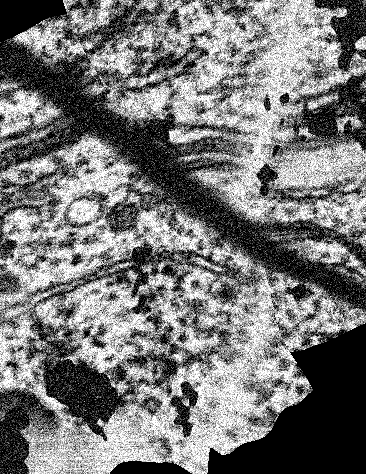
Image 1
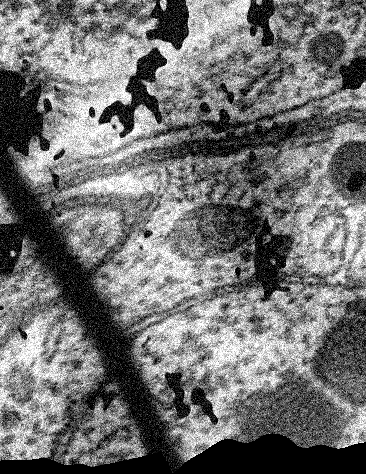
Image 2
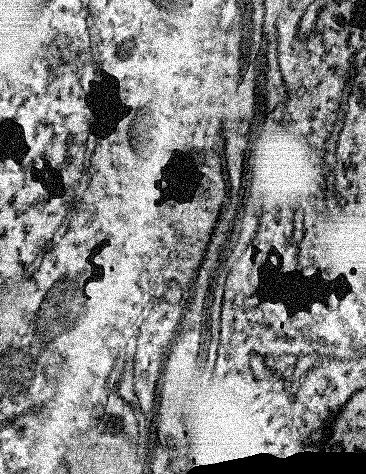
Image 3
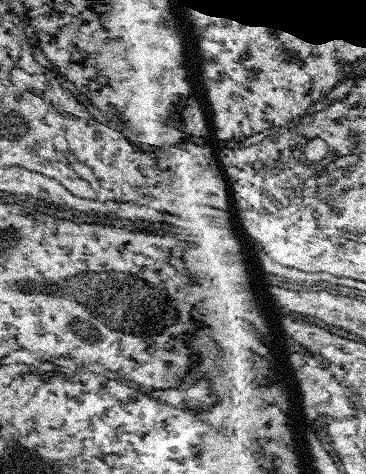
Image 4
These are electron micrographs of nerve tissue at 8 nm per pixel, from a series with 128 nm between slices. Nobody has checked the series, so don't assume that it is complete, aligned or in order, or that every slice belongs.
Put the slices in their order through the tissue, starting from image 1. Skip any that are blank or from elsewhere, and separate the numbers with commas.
1, 3, 2, 4

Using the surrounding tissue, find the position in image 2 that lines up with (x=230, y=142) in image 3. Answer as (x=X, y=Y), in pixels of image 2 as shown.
(x=133, y=177)

